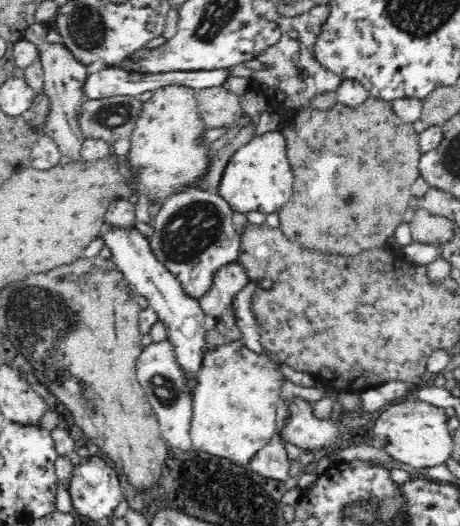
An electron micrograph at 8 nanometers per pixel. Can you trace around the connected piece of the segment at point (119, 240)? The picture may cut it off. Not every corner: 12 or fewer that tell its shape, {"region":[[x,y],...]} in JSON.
{"region":[[135,228],[100,235],[195,374],[211,322]]}

